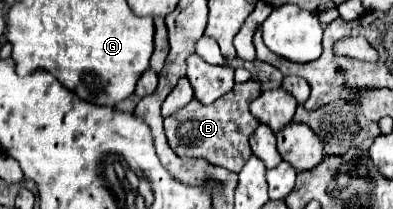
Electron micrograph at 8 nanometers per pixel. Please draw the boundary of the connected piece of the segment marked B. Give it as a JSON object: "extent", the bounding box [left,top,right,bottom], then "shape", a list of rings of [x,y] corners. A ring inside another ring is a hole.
{"extent":[164,79,262,173],"shape":[[[248,79],[246,83],[234,85],[232,91],[222,95],[210,105],[202,105],[200,101],[192,99],[182,111],[164,119],[164,131],[168,137],[170,147],[180,157],[204,157],[212,165],[220,165],[228,171],[238,173],[246,159],[252,157],[250,135],[260,125],[258,119],[250,113],[250,103],[262,93],[262,81]]]}

